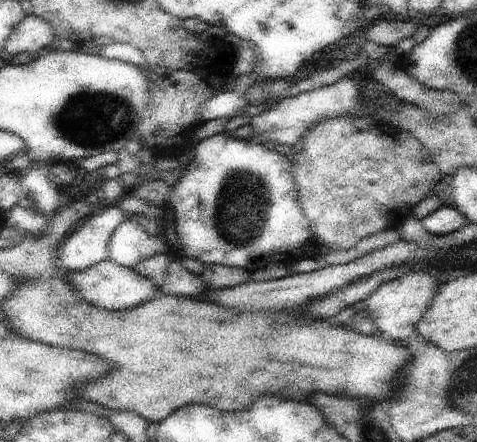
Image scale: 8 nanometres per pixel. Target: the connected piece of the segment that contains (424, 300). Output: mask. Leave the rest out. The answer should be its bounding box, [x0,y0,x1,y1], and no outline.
[365,273,441,342]

